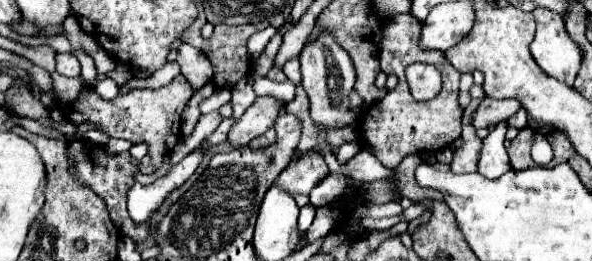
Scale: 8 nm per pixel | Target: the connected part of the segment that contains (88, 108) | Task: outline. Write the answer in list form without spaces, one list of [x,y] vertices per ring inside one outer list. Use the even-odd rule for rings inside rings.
[[[57,72],[51,74],[53,90],[58,95],[58,103],[66,111],[66,117],[80,125],[80,123],[100,123],[102,131],[110,137],[122,137],[130,139],[132,143],[146,141],[150,145],[148,155],[152,157],[152,165],[160,167],[162,157],[176,145],[180,139],[180,115],[190,99],[192,85],[184,75],[178,75],[170,85],[160,89],[136,89],[128,95],[118,95],[112,101],[104,101],[96,95],[96,91],[90,91],[92,87],[84,87],[76,78],[64,77]]]

